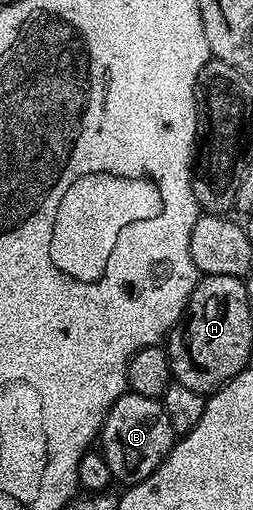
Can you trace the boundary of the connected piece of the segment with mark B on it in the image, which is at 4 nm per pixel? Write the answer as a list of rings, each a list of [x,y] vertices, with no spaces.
[[[130,391],[111,406],[99,433],[99,451],[114,481],[122,480],[125,486],[138,484],[151,475],[165,461],[165,455],[173,449],[174,443],[175,433],[164,403]]]

